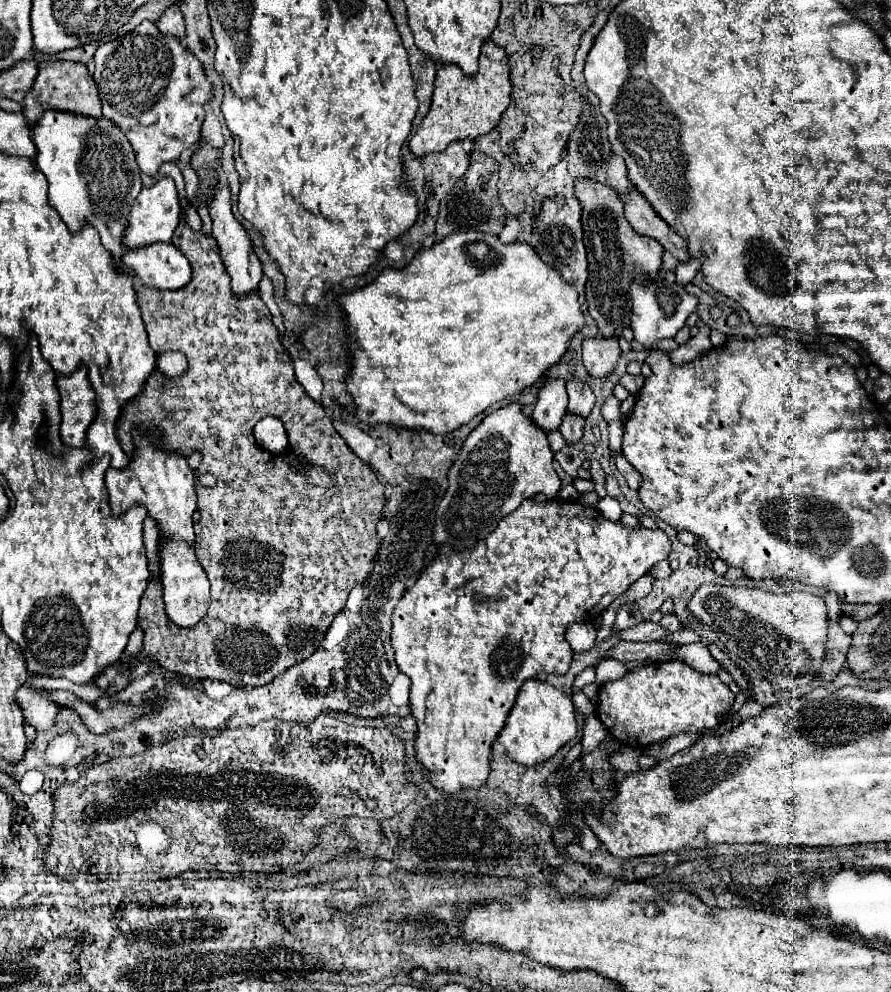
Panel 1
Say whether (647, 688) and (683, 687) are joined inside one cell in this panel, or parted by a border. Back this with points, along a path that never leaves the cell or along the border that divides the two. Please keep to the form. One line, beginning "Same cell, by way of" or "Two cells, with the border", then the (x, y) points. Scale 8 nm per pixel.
Same cell, by way of (648, 681), (662, 677), (684, 686)

